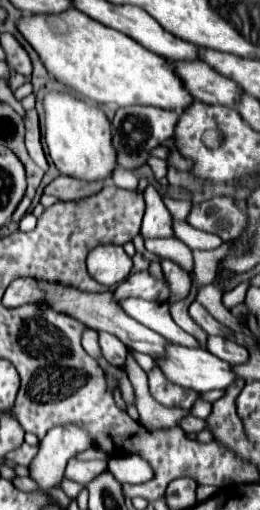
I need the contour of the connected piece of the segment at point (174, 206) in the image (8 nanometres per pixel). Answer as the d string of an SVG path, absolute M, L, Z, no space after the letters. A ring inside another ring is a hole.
M164 198L166 208L170 210L174 220L186 220L186 214L192 208L192 202L184 202L184 200L174 200L174 198Z

